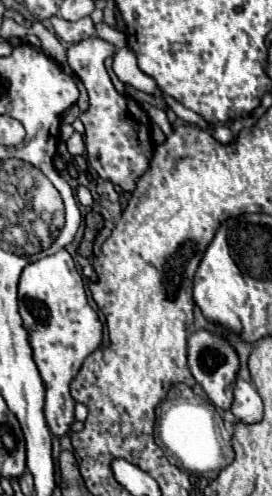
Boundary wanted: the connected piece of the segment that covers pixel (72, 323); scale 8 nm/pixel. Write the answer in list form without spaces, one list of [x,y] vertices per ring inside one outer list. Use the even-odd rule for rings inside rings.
[[[60,249],[58,253],[42,257],[24,267],[18,287],[18,305],[20,315],[26,317],[34,361],[42,373],[42,381],[46,383],[46,423],[56,437],[62,437],[72,433],[70,425],[76,421],[76,401],[70,395],[70,383],[76,377],[76,371],[80,371],[84,359],[100,347],[102,323],[88,303],[84,279],[76,271],[76,265],[66,249]]]

